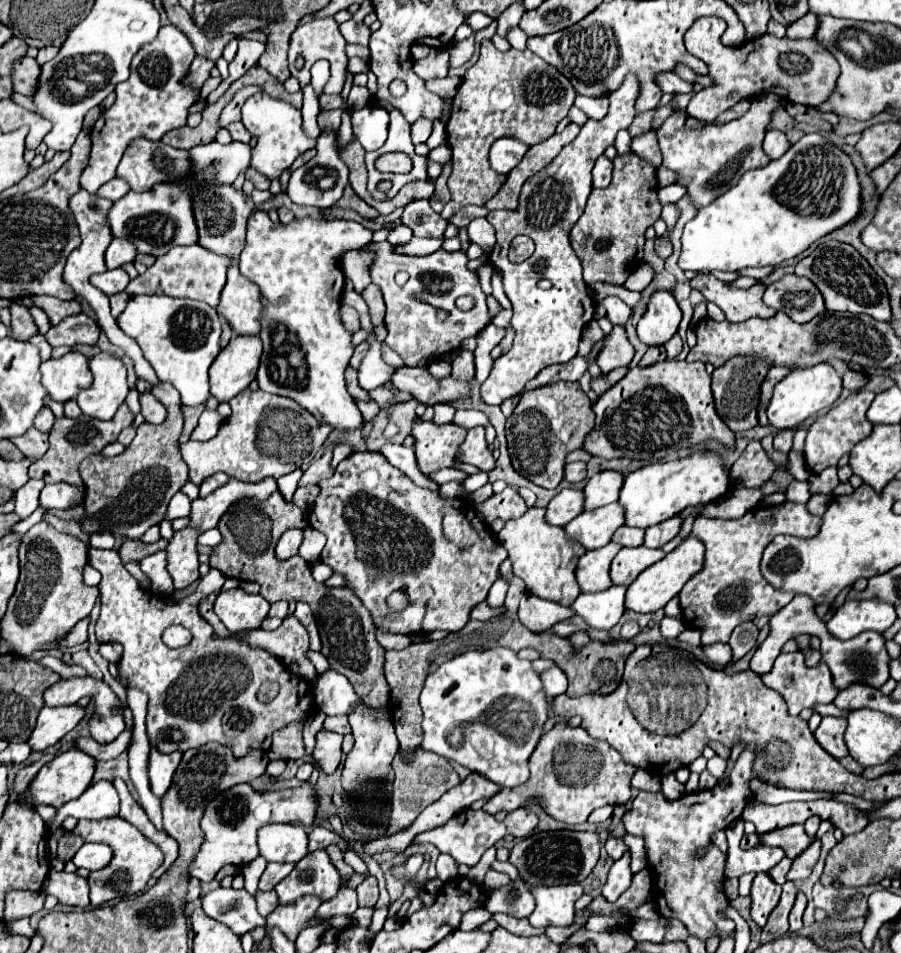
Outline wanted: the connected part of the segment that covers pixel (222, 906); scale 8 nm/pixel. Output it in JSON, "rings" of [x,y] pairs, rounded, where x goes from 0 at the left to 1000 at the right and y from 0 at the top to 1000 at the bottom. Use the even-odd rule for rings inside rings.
{"rings":[[[240,932],[222,944],[226,959],[251,970],[260,980],[271,980],[286,972],[295,976],[295,963],[286,959],[284,946],[273,934]]]}

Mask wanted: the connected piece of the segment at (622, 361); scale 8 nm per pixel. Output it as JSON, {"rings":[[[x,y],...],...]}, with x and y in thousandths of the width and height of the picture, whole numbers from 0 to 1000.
{"rings":[[[681,342],[675,353],[670,353],[670,363],[661,374],[661,382],[666,384],[668,392],[686,384],[697,384],[704,376],[704,365],[695,355],[695,346],[690,342]]]}

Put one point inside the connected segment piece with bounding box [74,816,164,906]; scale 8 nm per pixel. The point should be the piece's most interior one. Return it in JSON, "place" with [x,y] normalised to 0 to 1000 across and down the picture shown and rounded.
{"place":[150,900]}

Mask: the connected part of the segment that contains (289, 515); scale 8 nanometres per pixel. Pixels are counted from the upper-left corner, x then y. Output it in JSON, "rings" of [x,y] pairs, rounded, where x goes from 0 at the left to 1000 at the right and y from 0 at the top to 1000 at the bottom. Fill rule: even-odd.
{"rings":[[[311,516],[286,527],[284,523],[269,523],[255,531],[255,535],[244,544],[242,556],[246,558],[246,569],[235,575],[233,596],[244,598],[251,607],[286,611],[289,625],[304,634],[309,630],[340,632],[344,634],[357,669],[357,686],[364,690],[368,703],[382,707],[393,720],[395,728],[411,743],[430,743],[433,735],[433,720],[426,711],[426,680],[417,674],[415,653],[411,642],[402,636],[397,625],[388,617],[364,617],[355,613],[344,602],[344,592],[324,583],[320,588],[309,588],[304,573],[309,565],[329,552],[340,552],[340,537],[329,529],[320,529]]]}

